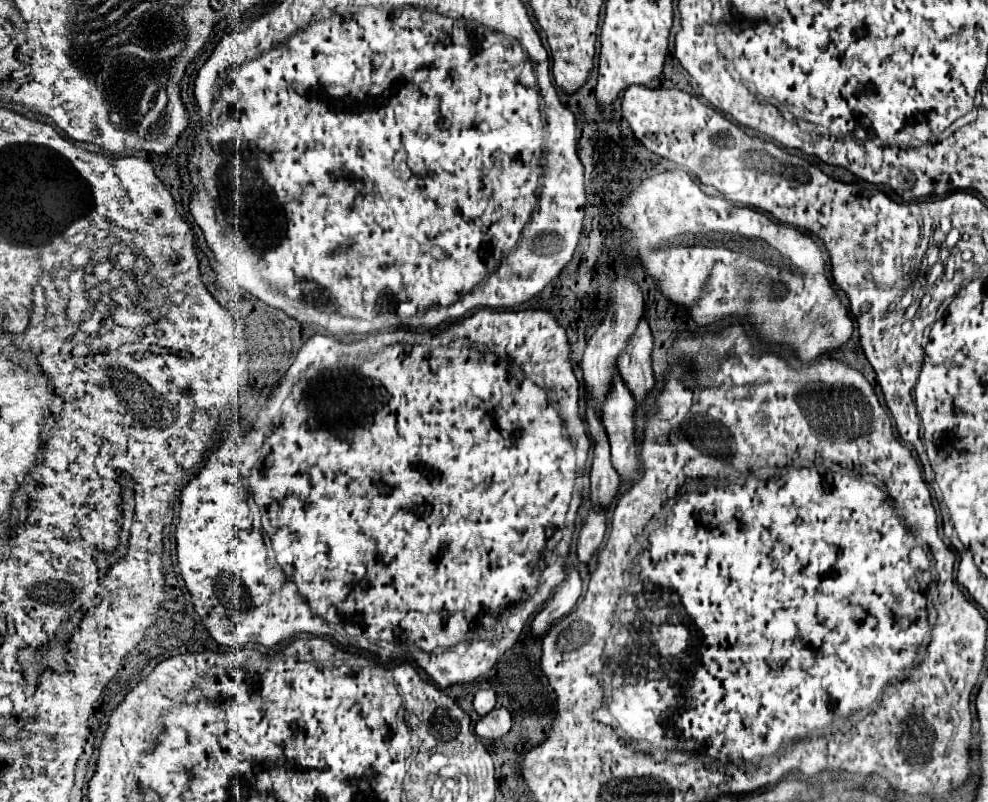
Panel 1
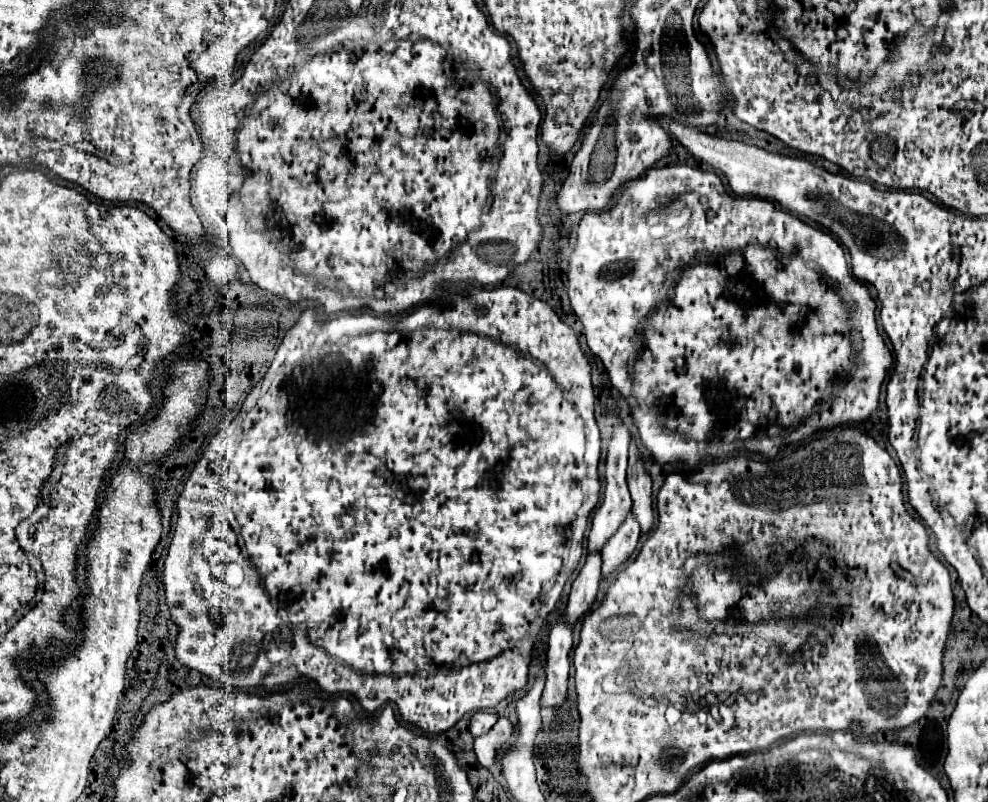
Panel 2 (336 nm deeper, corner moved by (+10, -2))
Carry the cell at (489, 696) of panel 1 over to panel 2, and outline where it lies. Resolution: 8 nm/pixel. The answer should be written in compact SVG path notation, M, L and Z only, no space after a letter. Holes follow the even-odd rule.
M475 712L473 718L471 718L471 734L481 736L487 730L491 730L495 722L497 722L497 714L493 714L493 712Z

